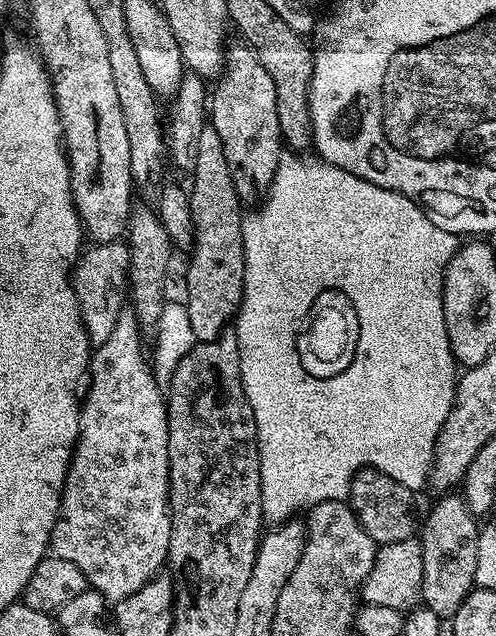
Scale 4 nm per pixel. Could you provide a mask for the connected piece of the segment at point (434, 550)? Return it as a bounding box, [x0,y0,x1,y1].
[420,493,479,617]

